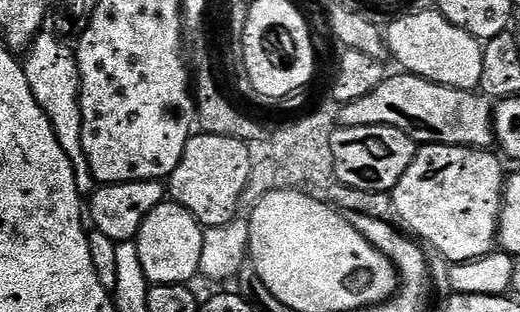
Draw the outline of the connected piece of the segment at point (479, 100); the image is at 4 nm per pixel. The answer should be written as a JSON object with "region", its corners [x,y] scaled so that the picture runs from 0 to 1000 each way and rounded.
{"region":[[[750,234],[706,308],[675,321],[654,343],[648,365],[662,410],[700,404],[750,404],[767,410],[781,436],[804,462],[844,468],[908,468],[929,481],[950,465],[948,340],[942,317],[908,288],[885,288],[852,269],[825,263],[796,237]]]}

